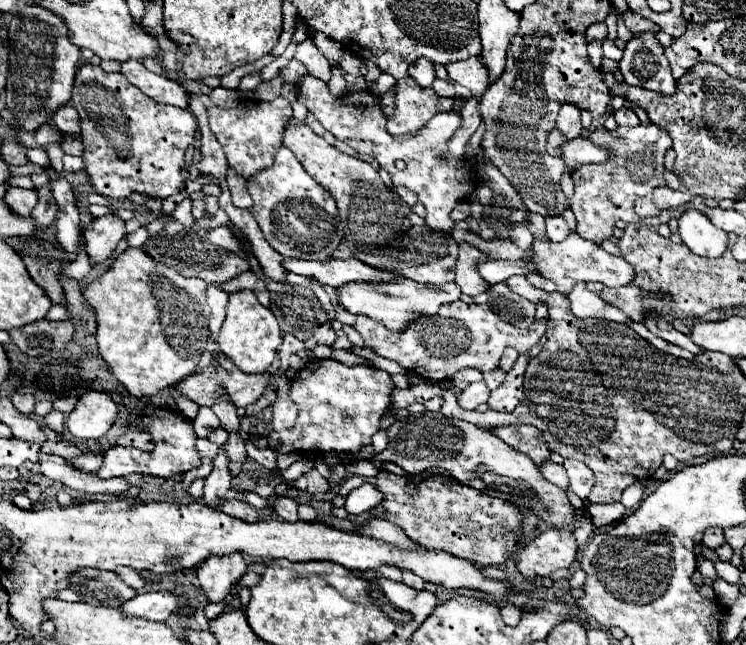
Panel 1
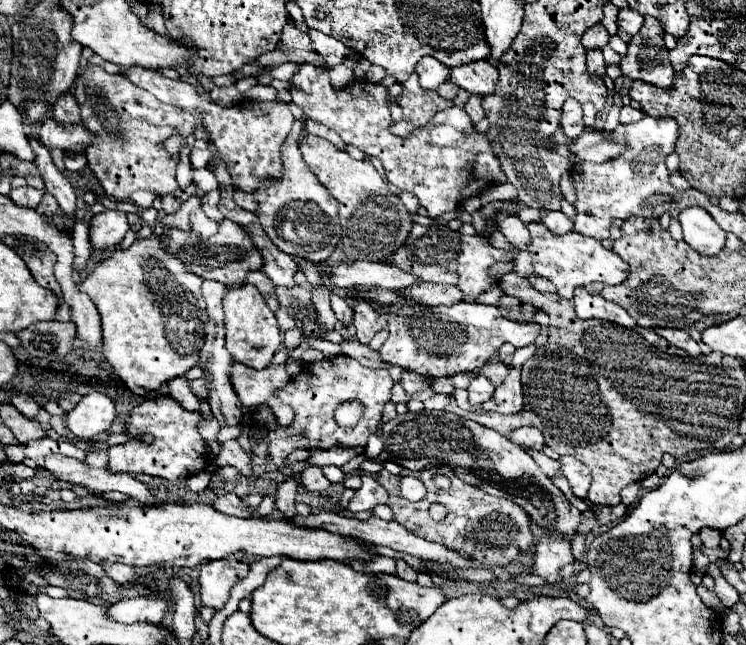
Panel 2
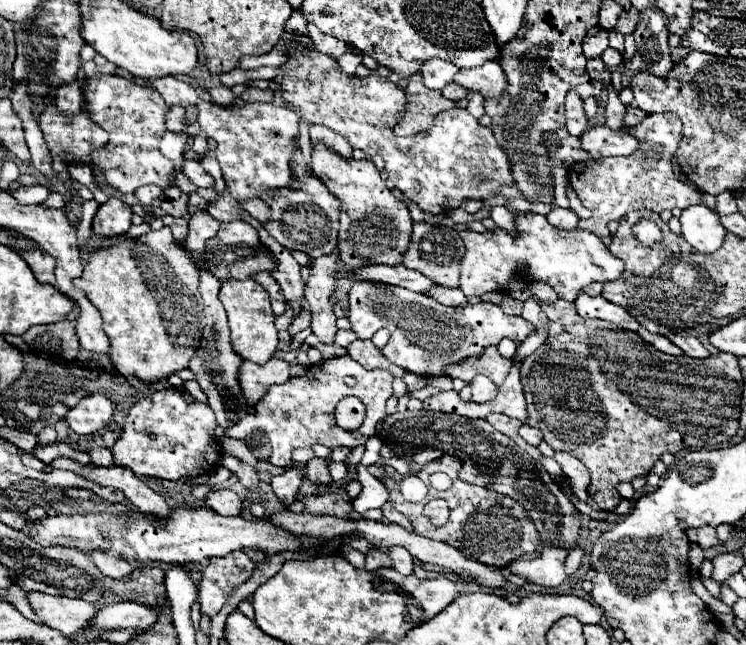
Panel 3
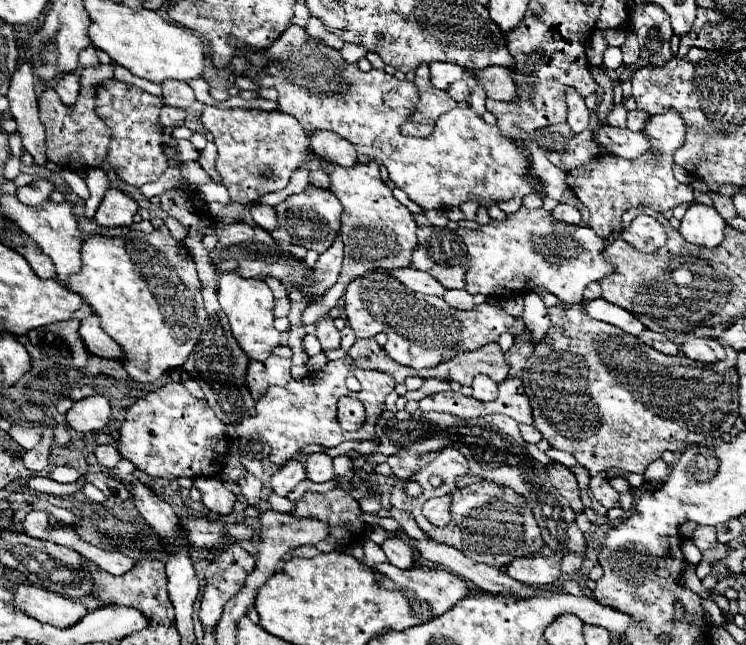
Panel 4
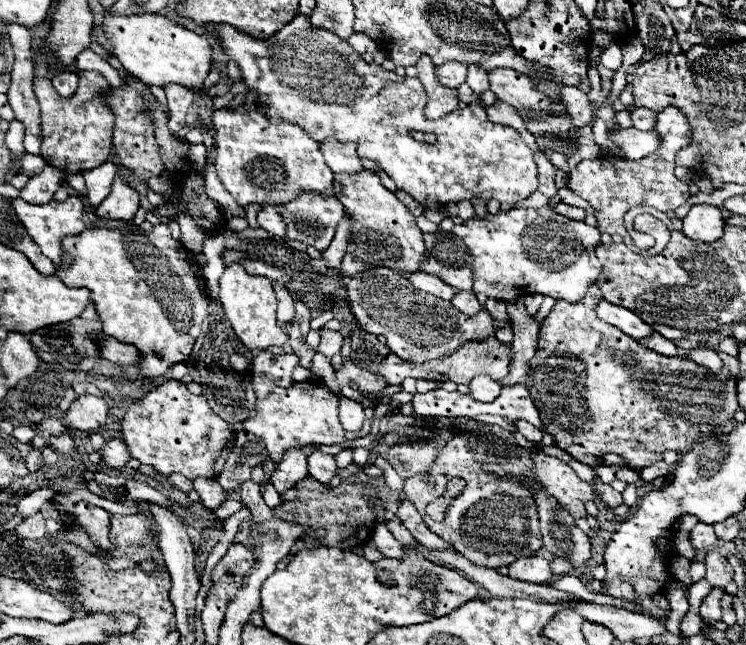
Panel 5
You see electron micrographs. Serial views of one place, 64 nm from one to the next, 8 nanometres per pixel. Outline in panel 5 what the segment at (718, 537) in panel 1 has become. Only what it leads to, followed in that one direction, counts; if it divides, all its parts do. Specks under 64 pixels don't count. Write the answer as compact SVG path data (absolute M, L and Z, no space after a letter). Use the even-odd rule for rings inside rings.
M698 522L694 526L694 530L690 532L690 540L692 540L692 546L702 552L708 552L708 550L716 548L716 544L718 544L718 538L714 534L712 525L702 524L702 522Z

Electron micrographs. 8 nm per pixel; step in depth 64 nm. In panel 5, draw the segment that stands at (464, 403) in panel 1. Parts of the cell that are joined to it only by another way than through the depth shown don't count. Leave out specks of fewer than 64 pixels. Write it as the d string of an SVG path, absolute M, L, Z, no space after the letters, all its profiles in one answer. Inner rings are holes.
M484 374L472 378L472 382L470 382L470 396L472 398L476 398L480 402L492 402L498 398L498 394L500 394L500 384L496 380L492 380Z

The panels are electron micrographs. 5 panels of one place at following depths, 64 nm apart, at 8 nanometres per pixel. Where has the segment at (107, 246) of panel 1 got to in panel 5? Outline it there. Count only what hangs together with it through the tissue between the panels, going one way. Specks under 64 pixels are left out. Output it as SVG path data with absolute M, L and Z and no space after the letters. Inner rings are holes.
M120 178L114 180L112 192L96 208L96 216L104 220L132 220L138 210L138 192Z

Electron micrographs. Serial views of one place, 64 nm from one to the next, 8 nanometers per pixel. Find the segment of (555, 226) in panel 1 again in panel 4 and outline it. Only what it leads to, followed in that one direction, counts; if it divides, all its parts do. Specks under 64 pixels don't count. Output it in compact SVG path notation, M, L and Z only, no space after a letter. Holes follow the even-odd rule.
M558 204L550 216L558 222L566 222L566 224L582 224L582 216L580 212L574 208L574 206L568 206L568 204Z

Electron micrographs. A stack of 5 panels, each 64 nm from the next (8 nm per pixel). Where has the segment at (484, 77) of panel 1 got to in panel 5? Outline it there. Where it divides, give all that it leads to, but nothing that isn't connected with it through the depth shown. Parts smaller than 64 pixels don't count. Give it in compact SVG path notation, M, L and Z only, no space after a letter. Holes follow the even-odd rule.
M508 68L490 70L488 80L490 80L490 90L496 94L496 98L514 108L544 110L544 106L548 106L548 100L544 98L544 94L534 90L530 78L516 70Z

